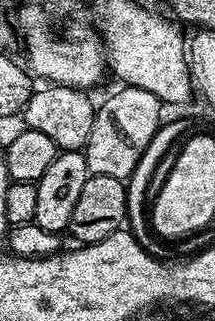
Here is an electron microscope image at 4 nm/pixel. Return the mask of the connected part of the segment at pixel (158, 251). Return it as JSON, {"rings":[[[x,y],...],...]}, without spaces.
{"rings":[[[179,118],[176,122],[164,121],[160,125],[159,131],[149,140],[149,148],[141,156],[137,168],[131,173],[127,188],[127,220],[126,225],[131,231],[131,235],[145,248],[154,258],[170,259],[172,243],[167,240],[160,240],[151,226],[151,211],[149,204],[154,202],[155,197],[161,192],[173,164],[177,164],[177,156],[181,148],[193,136],[191,122],[187,118]]]}

